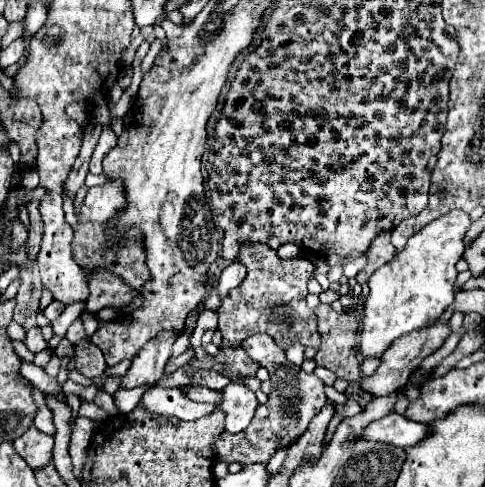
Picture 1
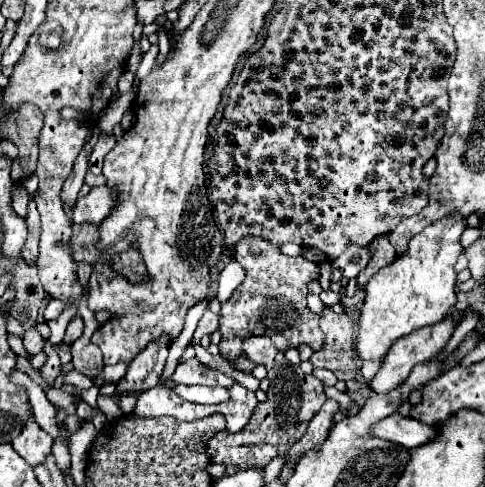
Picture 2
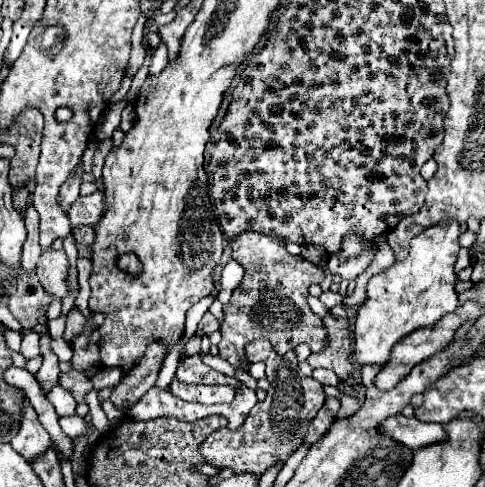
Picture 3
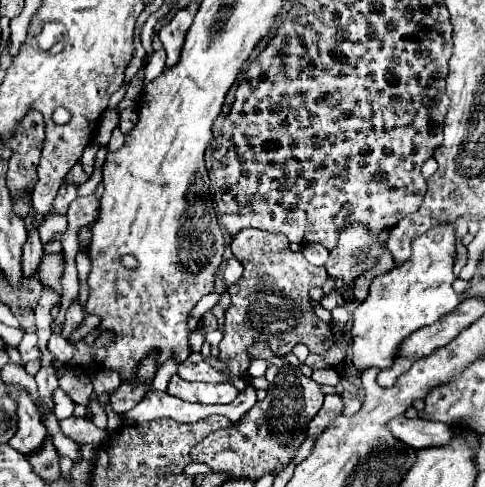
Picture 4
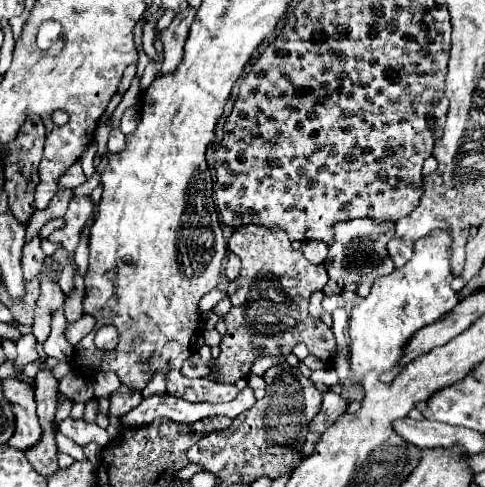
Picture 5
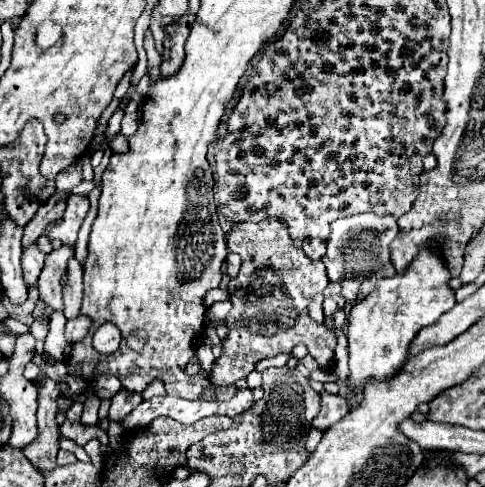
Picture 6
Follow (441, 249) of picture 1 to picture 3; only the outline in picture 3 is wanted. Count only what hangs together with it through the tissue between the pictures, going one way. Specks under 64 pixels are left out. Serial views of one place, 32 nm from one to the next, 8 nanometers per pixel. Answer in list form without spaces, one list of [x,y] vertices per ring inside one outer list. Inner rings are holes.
[[[456,220],[430,226],[410,240],[410,254],[404,260],[370,278],[366,288],[368,296],[358,310],[354,326],[354,358],[360,364],[384,366],[388,362],[392,346],[400,338],[418,328],[432,326],[442,316],[456,310],[458,294],[454,290],[454,264],[460,252],[458,236],[460,222]]]

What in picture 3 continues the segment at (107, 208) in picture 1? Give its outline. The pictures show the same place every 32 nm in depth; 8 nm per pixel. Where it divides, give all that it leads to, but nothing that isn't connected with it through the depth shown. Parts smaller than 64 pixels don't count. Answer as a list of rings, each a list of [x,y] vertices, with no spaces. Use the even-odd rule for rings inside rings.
[[[96,190],[90,196],[78,198],[76,204],[72,204],[72,208],[68,210],[68,218],[70,224],[98,224],[100,218],[106,212],[106,198],[104,198],[104,190]]]

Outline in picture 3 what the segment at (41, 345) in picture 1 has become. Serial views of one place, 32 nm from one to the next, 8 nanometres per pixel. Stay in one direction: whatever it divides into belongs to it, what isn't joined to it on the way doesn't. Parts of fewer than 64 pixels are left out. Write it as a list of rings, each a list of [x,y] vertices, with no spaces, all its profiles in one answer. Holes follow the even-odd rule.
[[[26,330],[22,338],[22,354],[26,360],[36,358],[40,354],[40,334],[34,330]]]

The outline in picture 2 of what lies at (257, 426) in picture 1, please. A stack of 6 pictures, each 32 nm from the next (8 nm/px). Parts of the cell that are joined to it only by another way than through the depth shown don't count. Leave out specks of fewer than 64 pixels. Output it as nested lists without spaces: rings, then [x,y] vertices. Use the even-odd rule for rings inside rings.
[[[262,334],[244,340],[242,350],[254,364],[262,364],[268,370],[268,380],[272,382],[268,390],[268,400],[256,406],[256,412],[252,414],[248,428],[236,434],[218,432],[208,442],[208,456],[214,464],[236,464],[240,470],[264,468],[278,454],[286,456],[288,448],[292,448],[292,444],[296,444],[296,440],[304,436],[308,422],[318,414],[318,410],[326,402],[326,394],[324,384],[316,376],[304,374],[300,366],[290,364],[284,358],[284,352],[280,352],[268,336]]]

